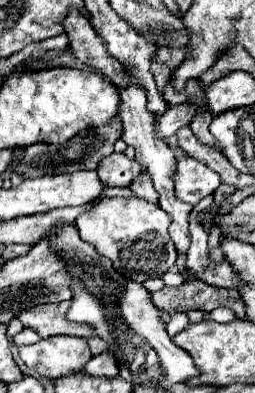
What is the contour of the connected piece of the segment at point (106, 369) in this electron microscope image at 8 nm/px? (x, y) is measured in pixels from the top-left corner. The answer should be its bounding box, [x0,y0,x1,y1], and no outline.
[84,352,118,376]

